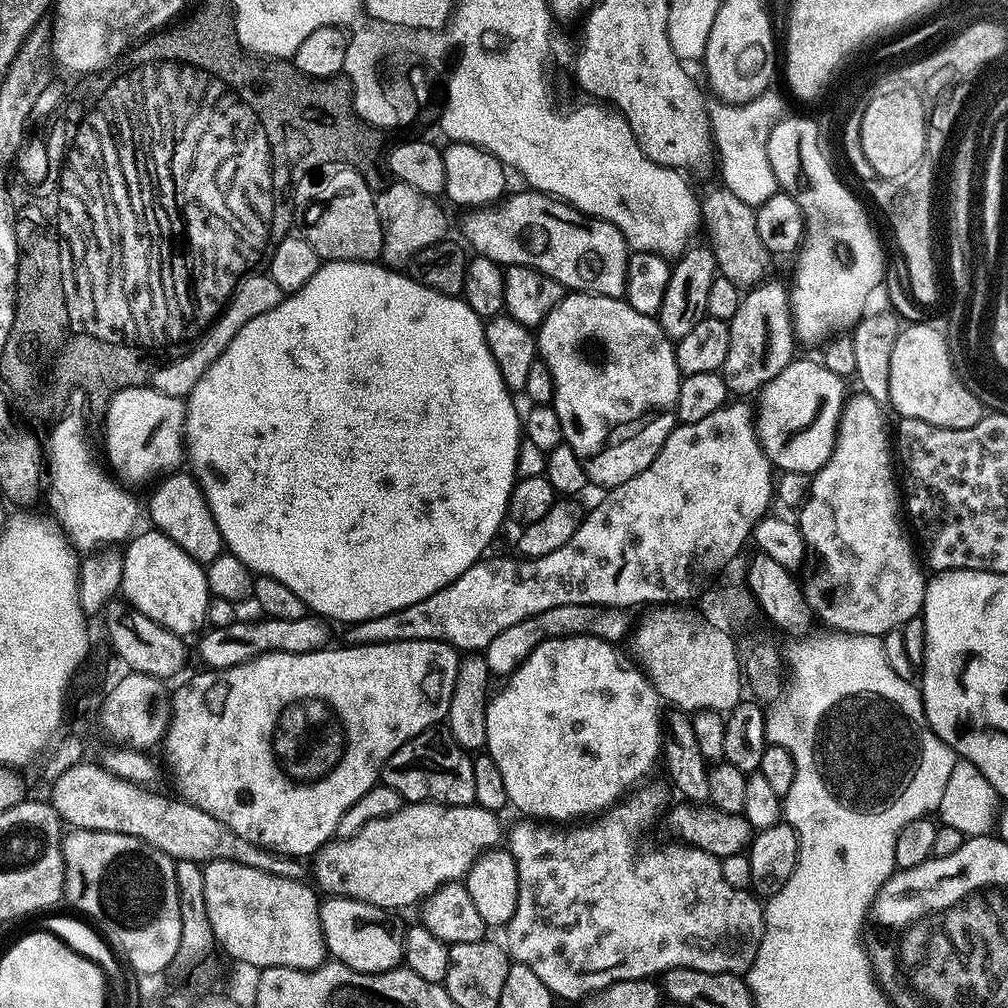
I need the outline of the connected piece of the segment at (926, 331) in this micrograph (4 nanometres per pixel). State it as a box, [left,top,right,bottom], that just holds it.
[889,322,986,428]

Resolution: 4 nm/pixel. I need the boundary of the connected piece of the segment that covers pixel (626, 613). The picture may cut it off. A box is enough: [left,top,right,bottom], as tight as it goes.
[484,603,633,676]

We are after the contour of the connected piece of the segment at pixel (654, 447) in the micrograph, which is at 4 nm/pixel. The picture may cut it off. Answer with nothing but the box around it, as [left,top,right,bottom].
[538,291,682,489]

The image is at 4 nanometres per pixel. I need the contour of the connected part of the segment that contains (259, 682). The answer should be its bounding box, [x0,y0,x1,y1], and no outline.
[162,640,462,857]

